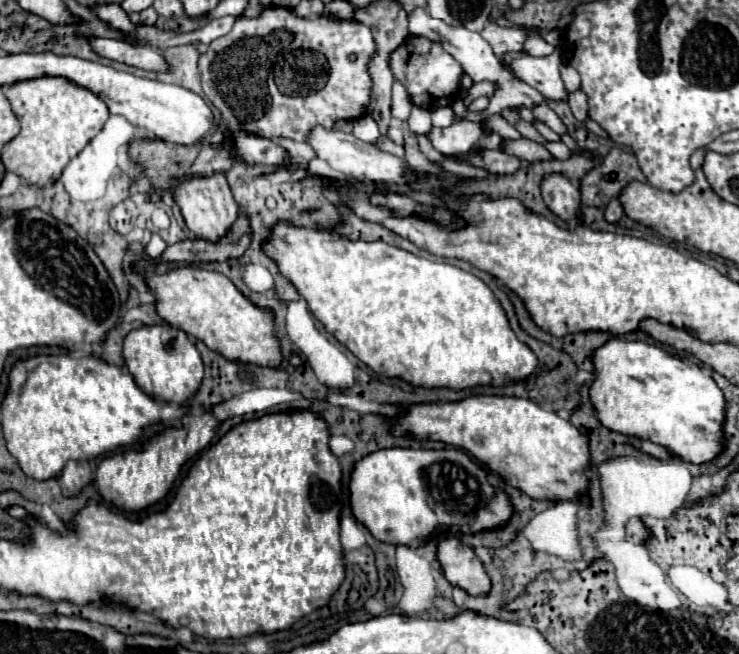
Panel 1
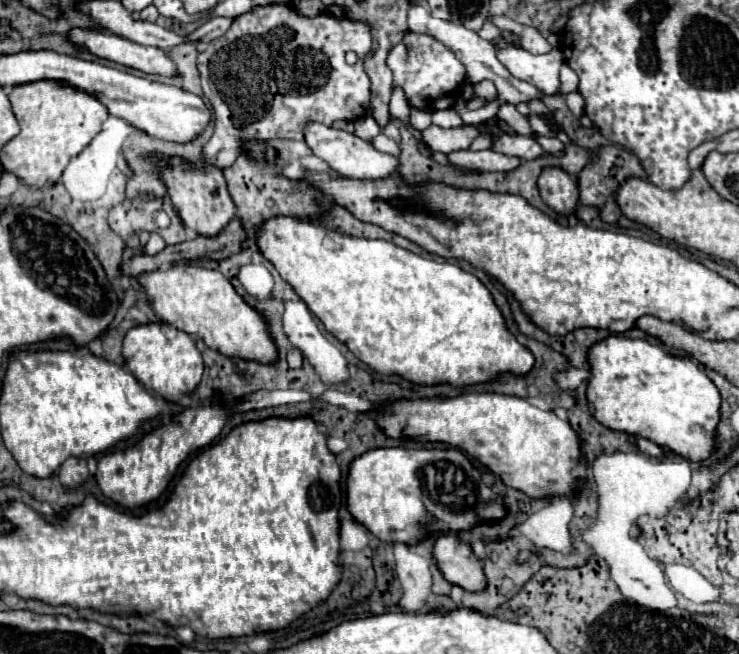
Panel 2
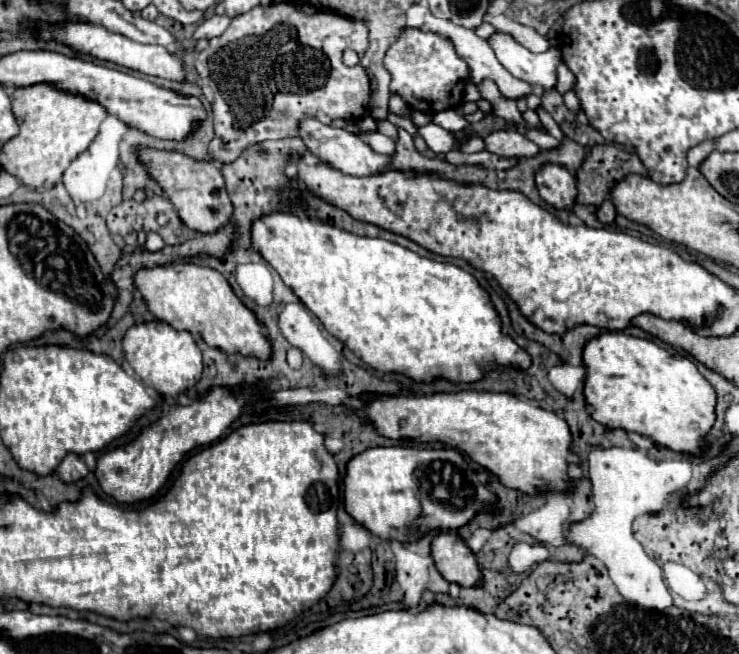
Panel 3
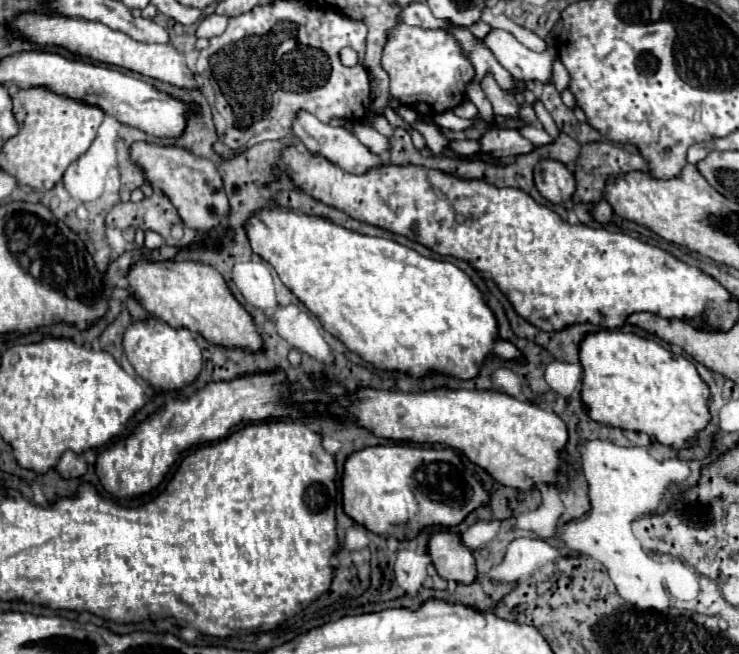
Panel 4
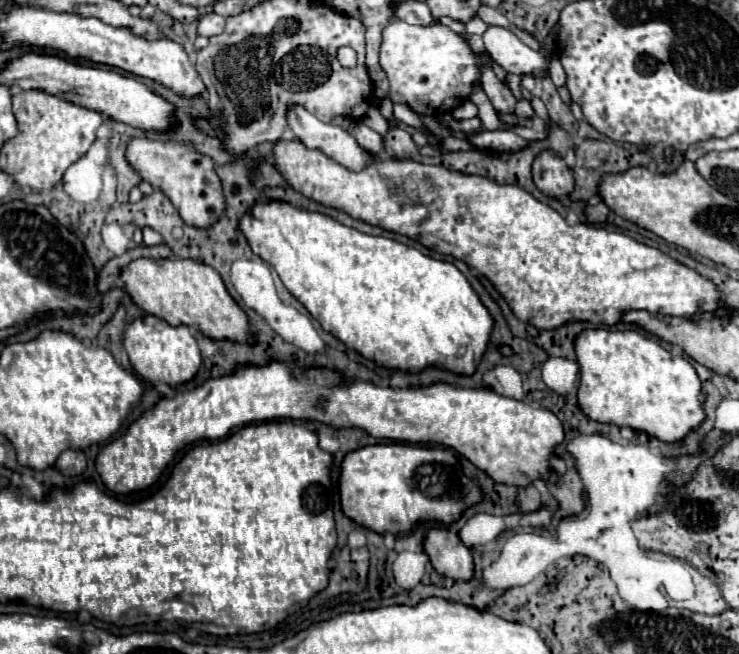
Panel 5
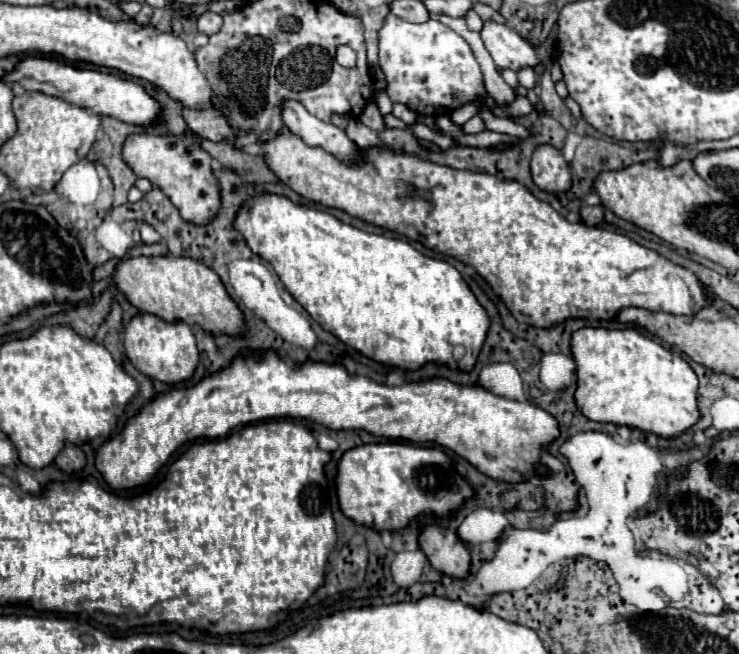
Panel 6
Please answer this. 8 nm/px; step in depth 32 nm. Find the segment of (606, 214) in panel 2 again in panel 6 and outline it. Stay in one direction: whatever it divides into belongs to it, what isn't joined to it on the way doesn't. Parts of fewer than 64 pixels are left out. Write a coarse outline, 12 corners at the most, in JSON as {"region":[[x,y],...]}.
{"region":[[582,206],[580,218],[590,226],[604,220],[604,206]]}

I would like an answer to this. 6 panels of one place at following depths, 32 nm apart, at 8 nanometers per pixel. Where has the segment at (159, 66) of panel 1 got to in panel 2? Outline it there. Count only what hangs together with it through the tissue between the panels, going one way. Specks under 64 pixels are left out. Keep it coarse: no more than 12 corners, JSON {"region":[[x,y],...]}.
{"region":[[74,28],[70,40],[98,58],[142,70],[176,74],[164,50],[108,30]]}

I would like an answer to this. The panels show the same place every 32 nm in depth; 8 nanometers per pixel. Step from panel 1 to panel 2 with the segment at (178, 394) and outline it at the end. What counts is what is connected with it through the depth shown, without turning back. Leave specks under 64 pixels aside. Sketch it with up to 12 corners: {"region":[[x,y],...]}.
{"region":[[164,322],[132,328],[124,360],[168,402],[204,372],[192,338]]}

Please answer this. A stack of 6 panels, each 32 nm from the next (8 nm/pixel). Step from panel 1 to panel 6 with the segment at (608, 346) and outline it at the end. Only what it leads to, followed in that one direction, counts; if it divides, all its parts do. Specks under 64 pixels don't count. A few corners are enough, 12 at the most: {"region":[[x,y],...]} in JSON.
{"region":[[626,328],[572,334],[576,404],[676,438],[700,420],[690,364]]}

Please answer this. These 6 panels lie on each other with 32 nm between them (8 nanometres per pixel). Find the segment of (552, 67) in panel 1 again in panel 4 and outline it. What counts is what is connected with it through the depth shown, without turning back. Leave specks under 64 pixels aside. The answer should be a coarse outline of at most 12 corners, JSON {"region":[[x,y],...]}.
{"region":[[510,32],[484,42],[518,80],[552,82],[558,50],[538,54]]}

